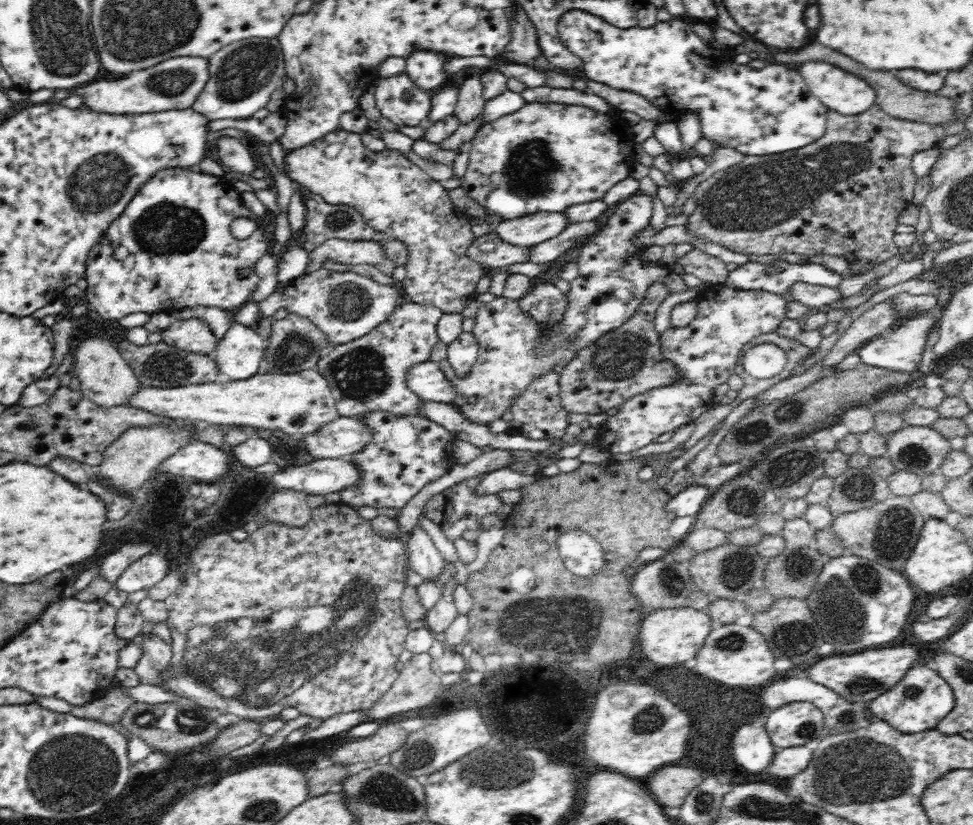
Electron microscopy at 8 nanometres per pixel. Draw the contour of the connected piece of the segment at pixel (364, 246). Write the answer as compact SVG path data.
M330 239L309 252L310 262L304 274L321 268L324 258L333 258L342 264L365 264L375 266L382 274L392 277L396 263L386 258L383 241Z

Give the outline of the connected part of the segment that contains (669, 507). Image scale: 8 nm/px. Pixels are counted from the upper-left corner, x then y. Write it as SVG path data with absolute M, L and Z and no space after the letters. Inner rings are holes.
M698 485L696 488L689 488L686 491L681 491L672 498L668 498L663 504L663 509L668 515L672 515L674 518L686 516L695 518L713 491L701 485Z

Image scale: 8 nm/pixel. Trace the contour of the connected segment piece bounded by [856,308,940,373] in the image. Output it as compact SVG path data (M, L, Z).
M937 308L931 313L904 317L892 330L876 336L876 338L857 348L856 353L860 358L860 363L868 364L868 366L878 366L882 369L890 368L894 371L906 370L914 373L921 361L927 331L933 325L933 322L938 320L938 316L940 316L940 311Z

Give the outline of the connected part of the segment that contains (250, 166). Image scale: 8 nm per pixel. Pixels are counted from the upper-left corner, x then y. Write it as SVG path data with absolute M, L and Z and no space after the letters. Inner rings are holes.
M222 134L215 145L218 148L218 160L220 160L223 167L230 167L232 170L246 175L249 175L256 168L252 152L242 142L242 138L238 139Z

